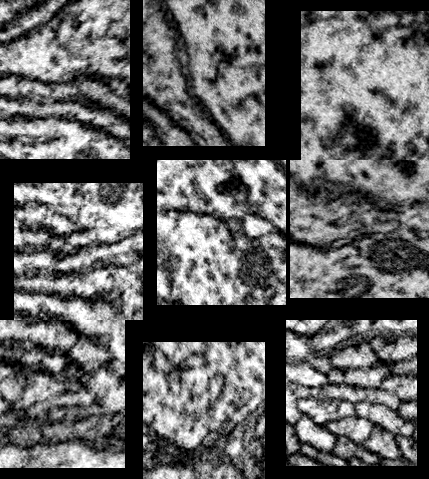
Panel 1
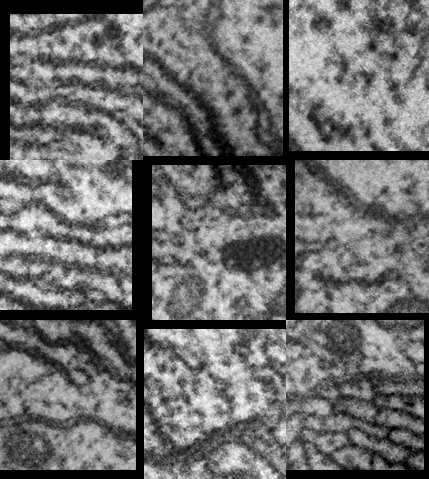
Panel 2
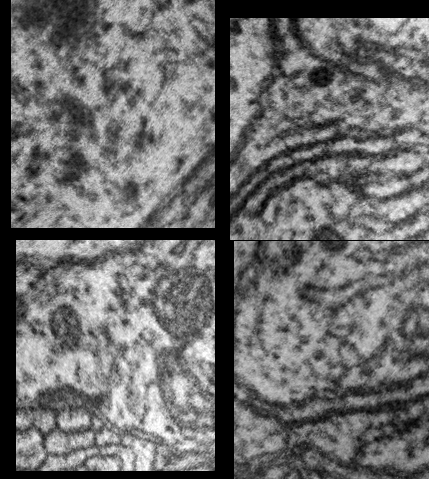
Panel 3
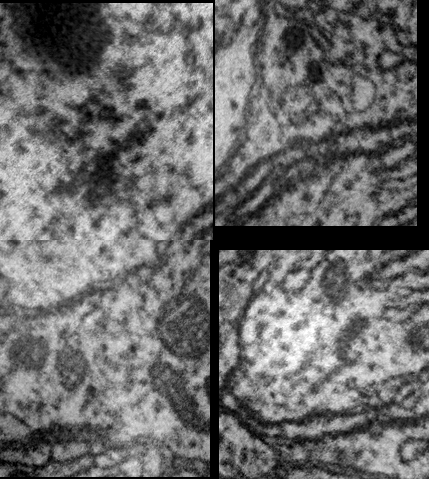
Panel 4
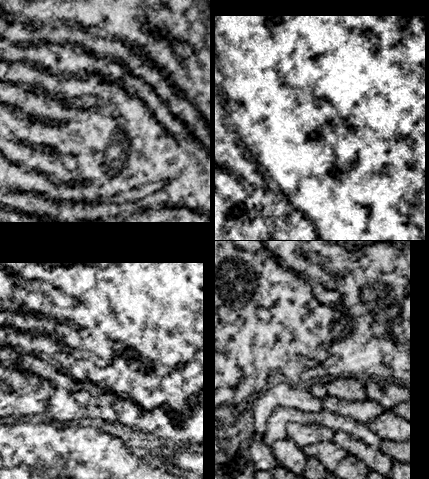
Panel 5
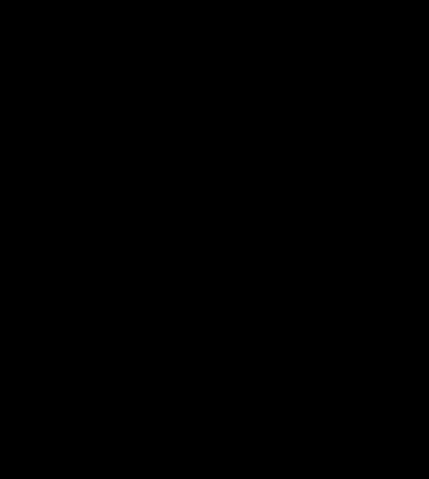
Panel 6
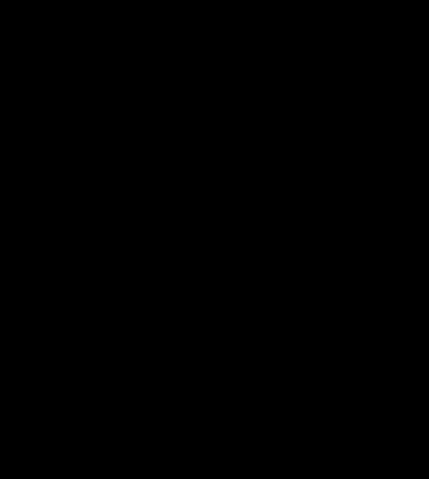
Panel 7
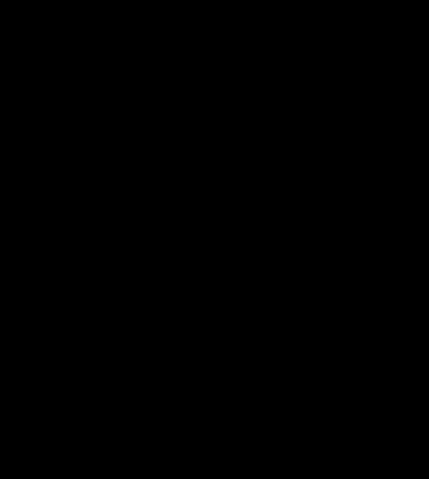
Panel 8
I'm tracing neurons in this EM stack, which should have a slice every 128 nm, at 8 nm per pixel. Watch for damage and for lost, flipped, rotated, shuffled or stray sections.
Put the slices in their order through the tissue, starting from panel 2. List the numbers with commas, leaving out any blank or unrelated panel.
2, 1, 5, 3, 4

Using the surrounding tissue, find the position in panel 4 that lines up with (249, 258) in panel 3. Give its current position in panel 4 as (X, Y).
(255, 286)

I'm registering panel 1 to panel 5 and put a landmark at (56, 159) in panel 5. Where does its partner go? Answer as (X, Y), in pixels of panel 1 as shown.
(53, 226)

